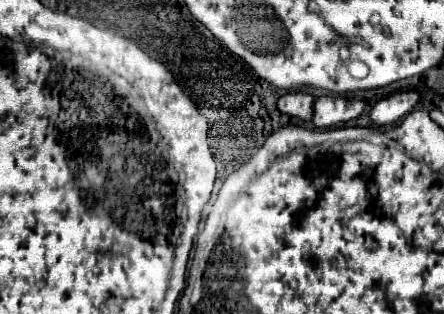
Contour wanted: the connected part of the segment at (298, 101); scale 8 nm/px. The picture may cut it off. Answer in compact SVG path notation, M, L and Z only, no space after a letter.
M292 92L292 94L286 94L278 100L278 110L282 114L288 114L292 118L300 118L300 120L310 120L312 118L312 104L314 104L314 98L306 92Z

